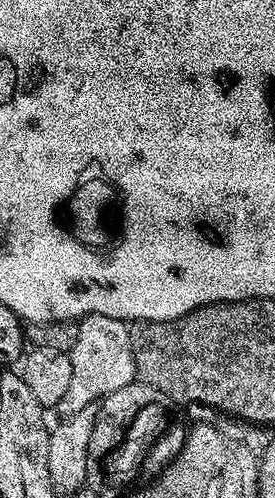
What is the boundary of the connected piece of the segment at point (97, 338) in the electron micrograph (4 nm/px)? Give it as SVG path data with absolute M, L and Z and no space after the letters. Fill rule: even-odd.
M89 313L78 321L76 347L70 349L72 359L72 383L57 405L57 412L63 418L76 415L83 407L88 407L112 395L119 387L136 380L134 360L132 359L132 343L130 342L130 325L120 319L112 319L104 315Z

